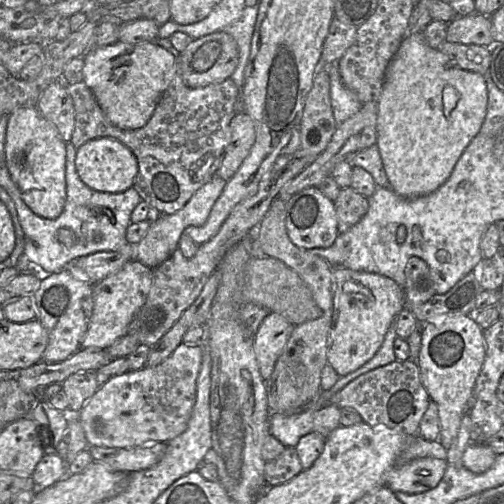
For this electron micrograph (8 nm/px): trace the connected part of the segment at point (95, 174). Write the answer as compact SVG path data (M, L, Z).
M108 137L89 140L77 148L75 165L82 182L98 192L124 192L133 187L138 173L138 162L133 152L120 141Z

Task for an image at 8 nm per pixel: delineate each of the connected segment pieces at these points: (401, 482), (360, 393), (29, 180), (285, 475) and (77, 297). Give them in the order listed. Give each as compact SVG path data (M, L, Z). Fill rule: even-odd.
M432 457L397 464L385 479L385 486L395 492L420 494L434 489L444 476L448 463Z
M396 360L351 381L335 393L327 405L354 409L363 422L375 428L398 429L407 435L418 435L421 419L430 401L421 381L417 361Z
M23 107L9 114L5 138L5 162L11 179L25 204L38 216L56 219L66 202L66 145L56 128L44 118L36 107Z
M285 447L277 458L266 461L264 475L269 486L276 486L290 481L302 470L295 447Z
M63 269L41 276L39 288L33 293L37 307L37 319L48 333L48 344L43 353L44 362L61 362L81 348L93 311L93 284L82 277L75 277Z

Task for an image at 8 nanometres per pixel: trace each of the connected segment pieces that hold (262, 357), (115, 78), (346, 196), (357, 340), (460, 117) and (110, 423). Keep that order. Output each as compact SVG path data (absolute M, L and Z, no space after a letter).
M269 312L254 334L253 346L261 376L270 378L294 325L279 313Z
M118 41L86 52L83 56L83 81L113 125L135 130L145 126L152 117L162 94L175 77L177 58L178 56L153 41Z
M347 187L340 190L334 205L338 219L338 232L345 233L367 213L369 201L352 187Z
M335 267L336 303L329 332L328 363L345 376L368 362L381 347L399 313L406 307L404 289L394 280L375 273Z
M423 32L406 35L389 62L378 99L377 146L389 180L399 196L416 198L436 191L450 177L462 153L478 134L487 113L488 92L484 76L450 66L450 58L431 48Z
M181 343L173 353L154 367L130 370L111 377L99 387L86 402L77 416L89 446L104 448L126 448L143 446L155 442L167 443L183 433L189 423L196 401L196 381L203 356L201 344Z

